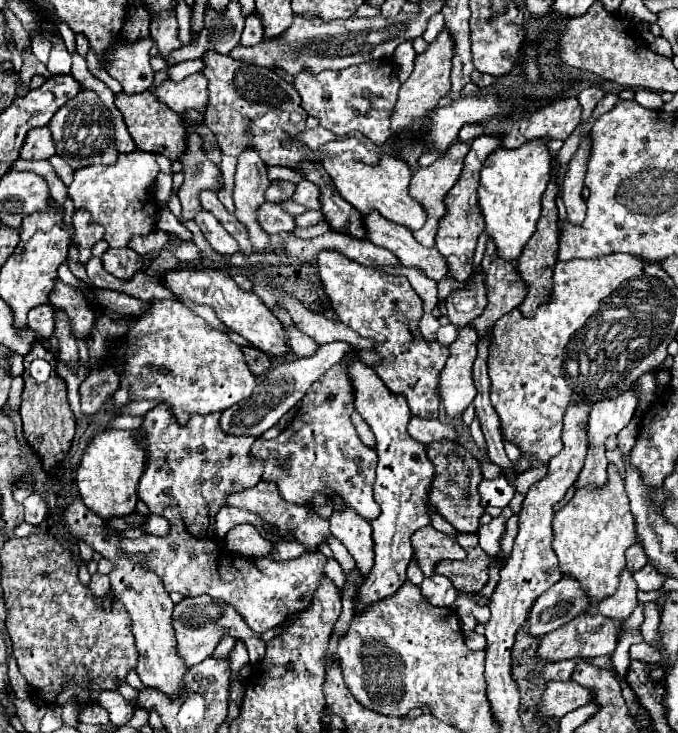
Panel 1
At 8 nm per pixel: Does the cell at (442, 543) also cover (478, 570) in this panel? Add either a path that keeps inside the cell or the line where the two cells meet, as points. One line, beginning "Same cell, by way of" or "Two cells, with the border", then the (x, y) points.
Two cells, with the border (435, 573), (435, 565), (442, 560), (462, 561), (466, 559), (467, 553), (457, 542), (456, 538)

